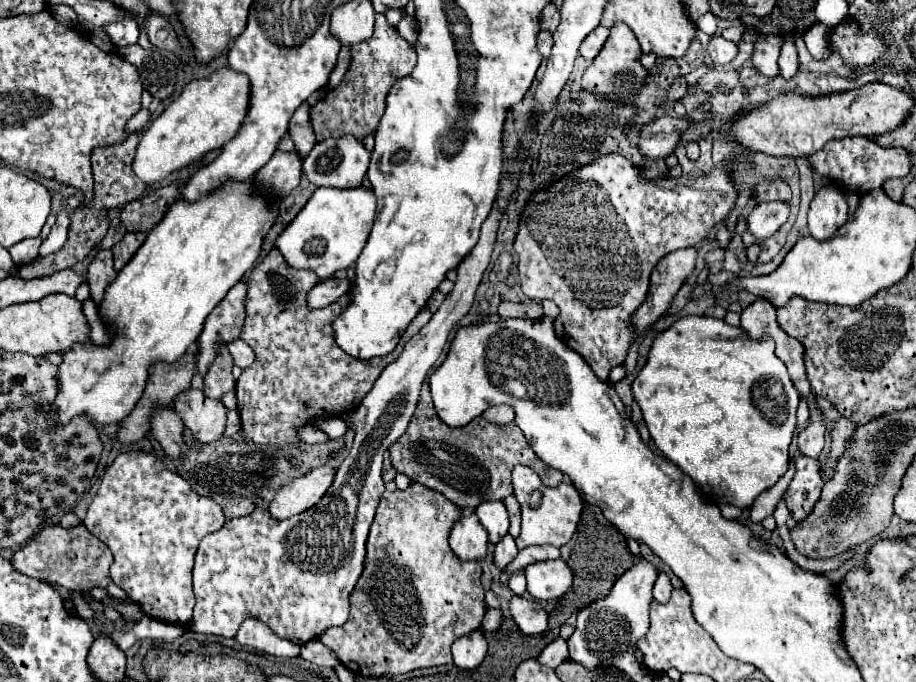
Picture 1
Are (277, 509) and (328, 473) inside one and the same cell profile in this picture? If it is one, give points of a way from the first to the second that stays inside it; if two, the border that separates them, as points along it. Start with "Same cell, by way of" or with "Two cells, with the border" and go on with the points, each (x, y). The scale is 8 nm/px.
Same cell, by way of (303, 496)

